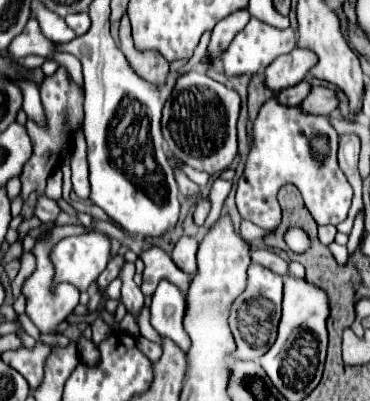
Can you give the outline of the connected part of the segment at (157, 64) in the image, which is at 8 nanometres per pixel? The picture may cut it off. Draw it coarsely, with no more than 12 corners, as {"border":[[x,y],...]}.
{"border":[[128,16],[120,20],[120,50],[148,82],[162,84],[168,60],[136,50]]}

